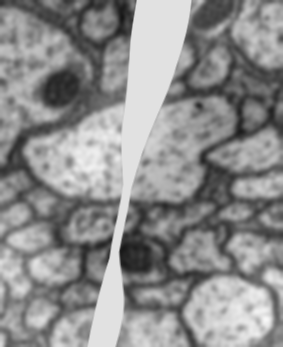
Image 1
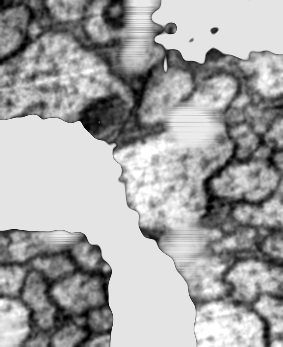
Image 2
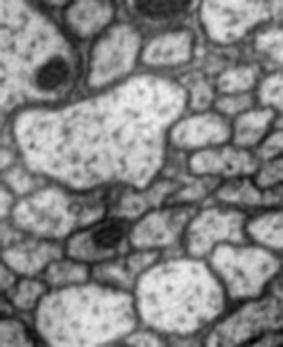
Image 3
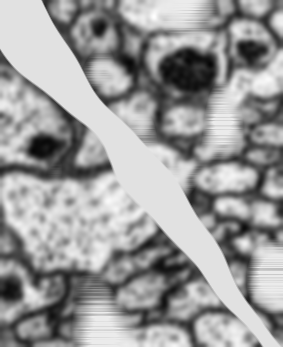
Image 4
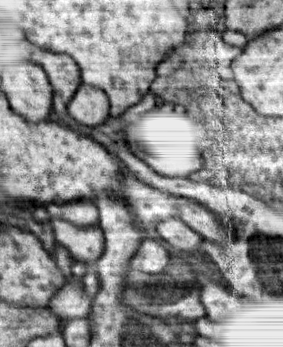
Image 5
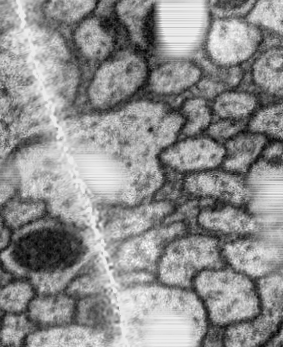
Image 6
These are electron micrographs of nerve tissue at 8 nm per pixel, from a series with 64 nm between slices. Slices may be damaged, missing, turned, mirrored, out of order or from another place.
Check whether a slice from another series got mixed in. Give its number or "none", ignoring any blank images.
5

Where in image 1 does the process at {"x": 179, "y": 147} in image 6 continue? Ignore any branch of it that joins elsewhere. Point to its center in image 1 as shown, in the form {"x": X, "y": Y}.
{"x": 256, "y": 154}

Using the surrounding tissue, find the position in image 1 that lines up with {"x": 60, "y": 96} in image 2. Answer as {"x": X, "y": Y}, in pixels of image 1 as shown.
{"x": 16, "y": 75}

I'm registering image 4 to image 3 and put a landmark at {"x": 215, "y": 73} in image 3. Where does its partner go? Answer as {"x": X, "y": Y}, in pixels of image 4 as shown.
{"x": 255, "y": 124}

